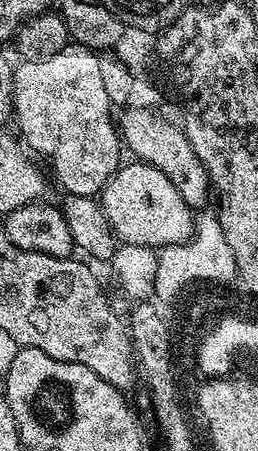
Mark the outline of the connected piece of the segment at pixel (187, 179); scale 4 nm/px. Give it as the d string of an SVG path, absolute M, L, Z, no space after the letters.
M126 109L119 117L119 134L124 148L133 152L132 156L146 165L155 167L175 183L179 195L191 207L198 207L205 200L210 200L211 186L207 171L191 151L191 143L187 139L184 128L171 125L165 118L160 117L153 109Z

